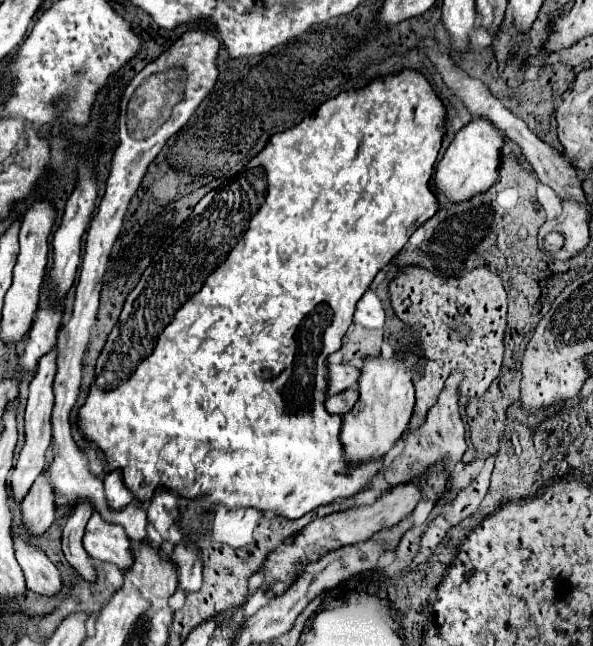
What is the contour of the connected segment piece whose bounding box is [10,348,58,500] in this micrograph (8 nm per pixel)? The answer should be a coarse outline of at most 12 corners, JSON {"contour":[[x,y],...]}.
{"contour":[[58,350],[30,382],[26,442],[10,472],[16,500],[46,466]]}

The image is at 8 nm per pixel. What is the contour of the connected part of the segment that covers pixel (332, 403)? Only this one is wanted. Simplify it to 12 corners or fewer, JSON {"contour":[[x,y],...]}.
{"contour":[[348,388],[326,398],[326,410],[344,416],[358,400]]}

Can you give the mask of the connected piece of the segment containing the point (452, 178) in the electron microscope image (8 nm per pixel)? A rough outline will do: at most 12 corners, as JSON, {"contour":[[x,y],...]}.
{"contour":[[472,118],[434,174],[450,202],[498,178],[506,136]]}

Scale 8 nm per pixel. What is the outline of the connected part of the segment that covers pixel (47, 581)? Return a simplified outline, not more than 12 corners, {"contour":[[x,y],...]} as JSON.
{"contour":[[22,532],[14,540],[16,560],[28,590],[60,592],[58,568]]}

